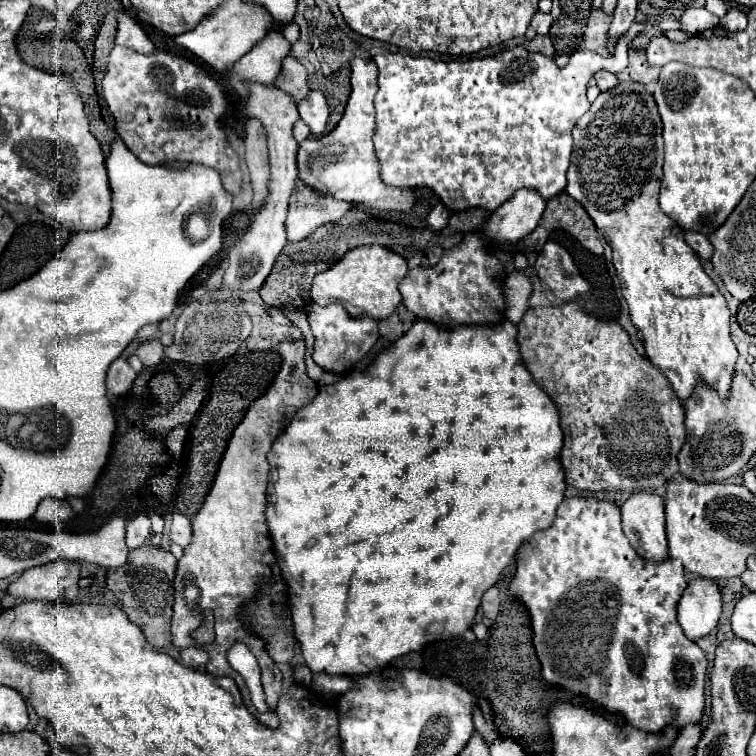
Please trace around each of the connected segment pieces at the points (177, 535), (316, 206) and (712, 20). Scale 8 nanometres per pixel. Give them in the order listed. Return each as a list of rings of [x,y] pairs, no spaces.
[[[174,512],[172,516],[172,528],[170,528],[170,538],[174,544],[186,548],[192,542],[192,522],[180,512]]]
[[[296,180],[298,188],[294,200],[290,200],[288,218],[286,218],[286,234],[288,242],[300,242],[310,236],[318,226],[328,222],[338,222],[348,210],[354,208],[352,202],[334,200],[328,196],[312,194],[304,184]]]
[[[690,8],[684,12],[680,22],[682,22],[681,31],[695,35],[716,28],[720,20],[706,8]]]

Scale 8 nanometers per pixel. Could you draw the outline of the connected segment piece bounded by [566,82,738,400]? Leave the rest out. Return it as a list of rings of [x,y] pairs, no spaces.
[[[620,82],[618,86],[614,86],[612,90],[606,90],[602,92],[590,106],[590,110],[576,122],[574,126],[574,152],[572,152],[572,162],[570,162],[570,168],[568,168],[568,186],[566,186],[566,192],[576,198],[584,208],[586,212],[590,214],[590,218],[596,222],[596,228],[600,230],[600,234],[606,238],[606,242],[610,244],[612,248],[612,262],[614,262],[614,268],[616,268],[616,276],[620,280],[620,286],[622,286],[622,296],[626,298],[628,302],[628,308],[630,308],[630,320],[632,324],[640,330],[642,338],[644,338],[644,350],[646,350],[646,358],[652,366],[656,366],[672,384],[676,396],[680,400],[688,400],[692,396],[692,390],[702,382],[702,384],[708,384],[712,386],[718,396],[722,400],[728,400],[730,398],[730,386],[732,386],[732,378],[734,378],[734,364],[736,364],[736,358],[738,358],[738,350],[730,338],[730,310],[726,306],[726,300],[724,296],[718,292],[718,286],[712,282],[712,278],[704,272],[698,256],[692,252],[692,248],[684,242],[684,232],[682,228],[668,216],[662,212],[662,208],[658,206],[658,190],[660,190],[660,180],[662,180],[662,120],[660,120],[660,114],[658,114],[658,106],[656,106],[656,100],[654,96],[638,82]]]

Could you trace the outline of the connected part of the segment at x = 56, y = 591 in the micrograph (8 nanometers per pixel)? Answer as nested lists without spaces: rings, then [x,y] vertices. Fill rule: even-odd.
[[[54,560],[44,566],[28,568],[10,584],[10,594],[18,600],[72,602],[78,594],[80,564],[70,560]]]

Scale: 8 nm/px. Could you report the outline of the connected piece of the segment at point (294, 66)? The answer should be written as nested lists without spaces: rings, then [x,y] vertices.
[[[286,56],[282,60],[282,72],[276,78],[276,88],[284,90],[286,94],[290,94],[296,102],[304,98],[304,94],[308,94],[308,74],[306,68],[292,56]]]

